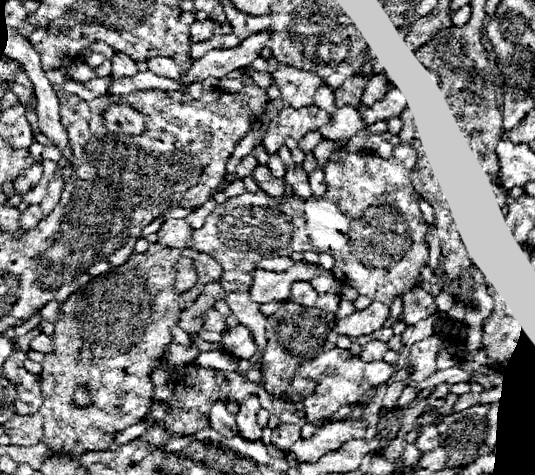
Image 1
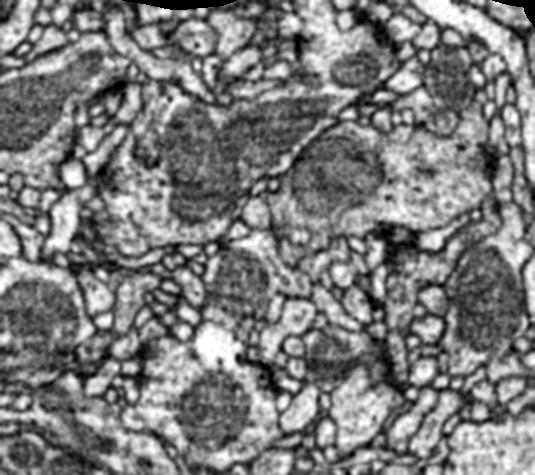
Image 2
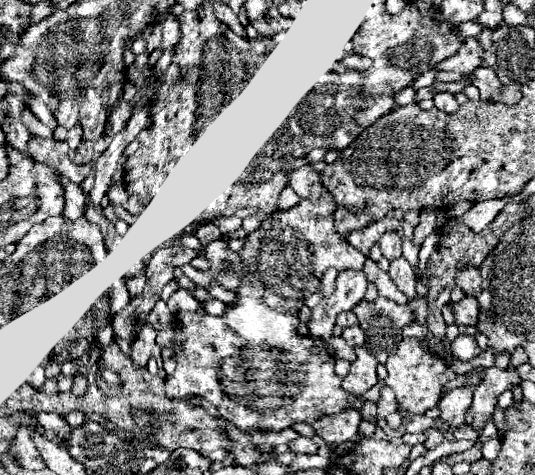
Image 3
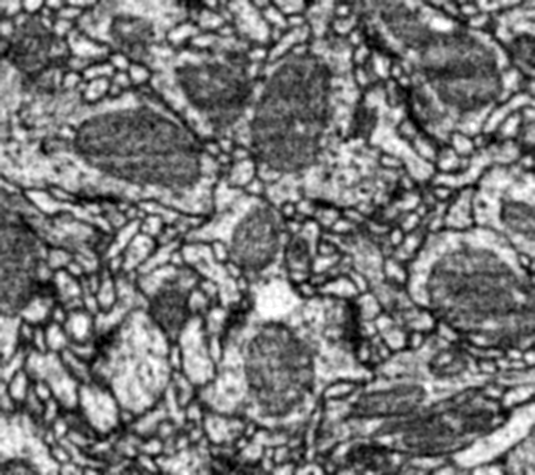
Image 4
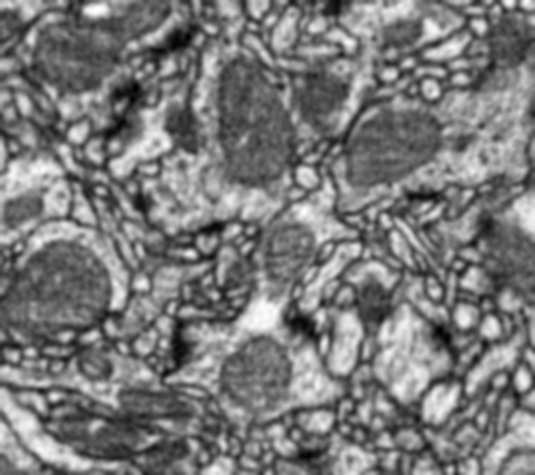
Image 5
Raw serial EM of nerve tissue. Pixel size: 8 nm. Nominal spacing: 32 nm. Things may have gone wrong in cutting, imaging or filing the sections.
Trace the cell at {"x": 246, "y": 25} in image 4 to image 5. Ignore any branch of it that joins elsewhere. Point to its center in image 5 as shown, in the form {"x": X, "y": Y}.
{"x": 285, "y": 36}

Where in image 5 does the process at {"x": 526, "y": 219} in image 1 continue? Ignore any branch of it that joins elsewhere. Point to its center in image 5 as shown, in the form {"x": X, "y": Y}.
{"x": 221, "y": 469}

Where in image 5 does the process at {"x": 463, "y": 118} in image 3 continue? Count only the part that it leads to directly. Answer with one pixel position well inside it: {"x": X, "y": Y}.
{"x": 478, "y": 137}

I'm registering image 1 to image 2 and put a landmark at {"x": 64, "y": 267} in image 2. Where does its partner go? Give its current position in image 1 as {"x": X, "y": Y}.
{"x": 269, "y": 56}

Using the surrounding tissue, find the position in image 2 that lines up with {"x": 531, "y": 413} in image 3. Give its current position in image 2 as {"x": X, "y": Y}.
{"x": 475, "y": 434}

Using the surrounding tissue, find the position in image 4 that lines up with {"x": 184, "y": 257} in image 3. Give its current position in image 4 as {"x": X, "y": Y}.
{"x": 344, "y": 244}

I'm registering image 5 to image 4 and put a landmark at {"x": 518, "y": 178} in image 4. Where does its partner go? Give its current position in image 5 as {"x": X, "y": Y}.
{"x": 24, "y": 166}

